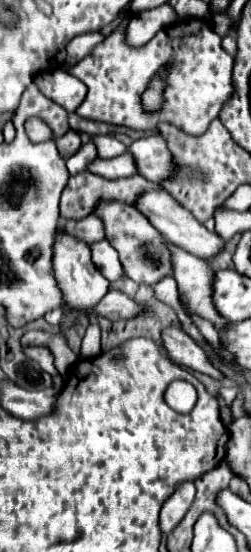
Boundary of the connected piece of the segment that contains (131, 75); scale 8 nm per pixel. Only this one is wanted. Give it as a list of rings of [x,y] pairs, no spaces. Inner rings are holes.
[[[182,20],[178,24],[172,24],[168,28],[162,28],[148,44],[140,48],[132,48],[124,42],[124,30],[126,22],[112,32],[102,44],[98,44],[86,58],[76,62],[74,66],[62,66],[68,74],[76,76],[88,86],[88,94],[82,102],[82,106],[76,110],[82,118],[96,120],[96,122],[106,122],[114,126],[126,126],[132,130],[156,130],[158,124],[170,122],[176,128],[184,130],[186,134],[204,134],[208,124],[218,116],[222,104],[232,96],[234,86],[232,86],[232,66],[234,58],[222,48],[222,38],[212,30],[212,26],[204,20]],[[172,62],[172,70],[168,74],[168,88],[164,94],[164,106],[158,114],[146,114],[142,110],[142,92],[146,90],[150,78],[166,64]]]

